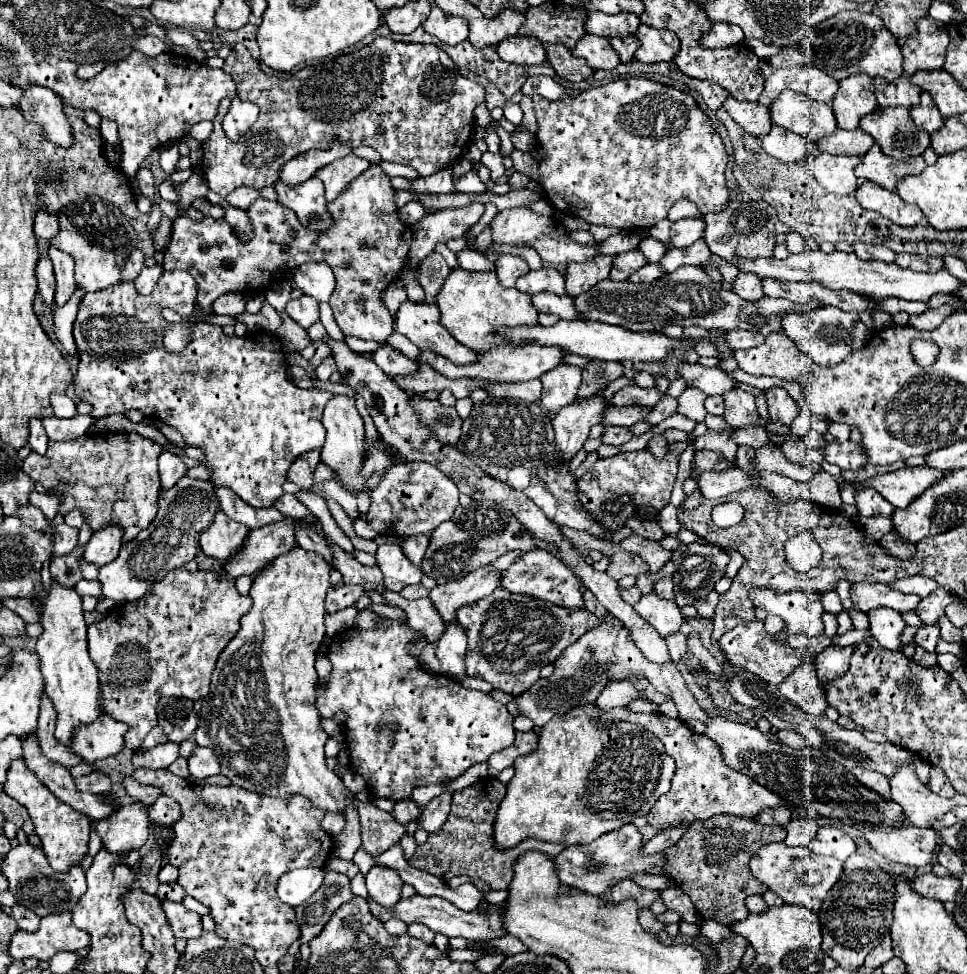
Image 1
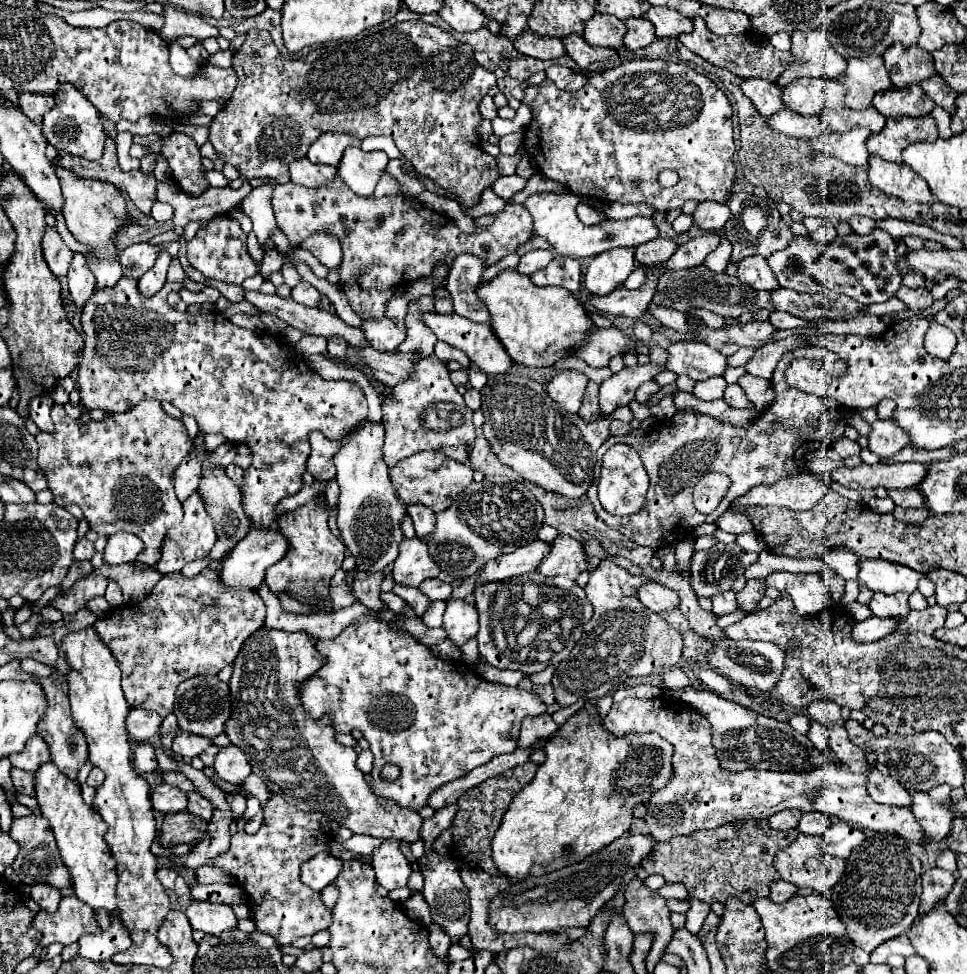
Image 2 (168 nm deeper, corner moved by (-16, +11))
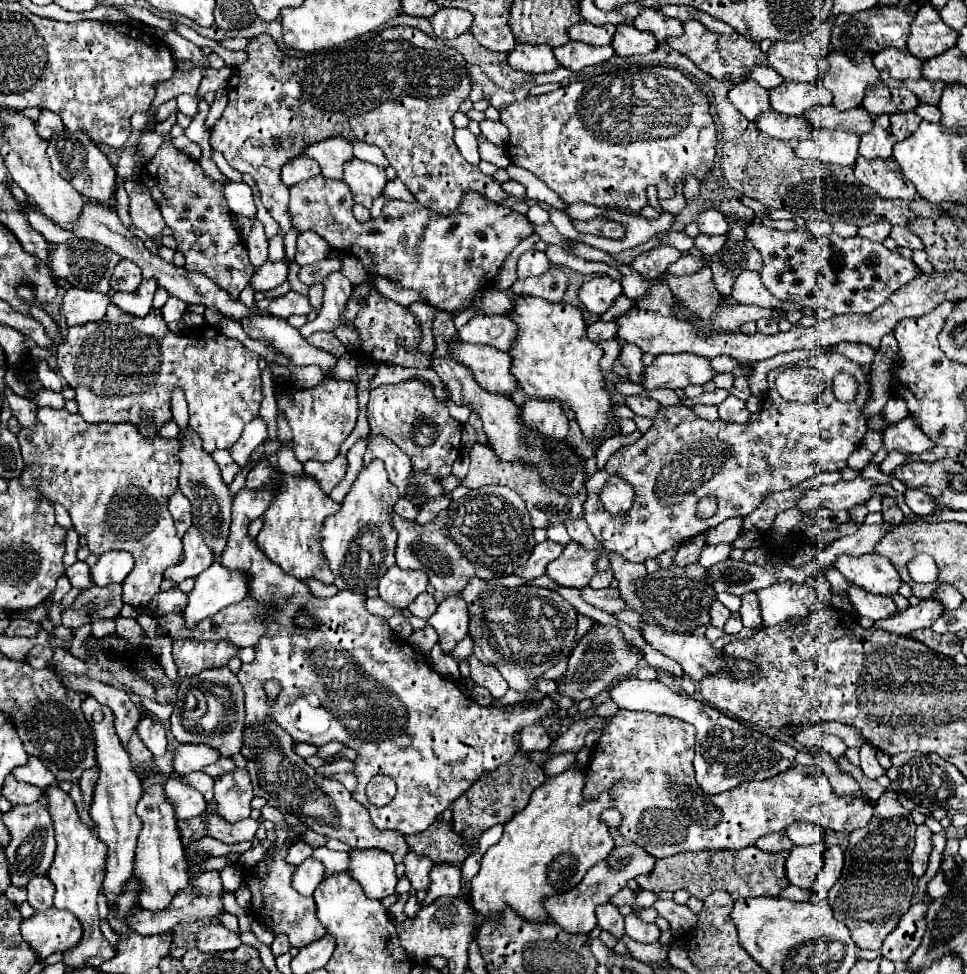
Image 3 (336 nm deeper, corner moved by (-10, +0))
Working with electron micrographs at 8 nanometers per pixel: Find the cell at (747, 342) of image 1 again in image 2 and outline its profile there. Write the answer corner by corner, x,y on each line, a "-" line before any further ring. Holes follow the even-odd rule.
774,311
770,313
770,323
776,329
796,329
796,327
806,327
806,323
802,319
796,319
784,311

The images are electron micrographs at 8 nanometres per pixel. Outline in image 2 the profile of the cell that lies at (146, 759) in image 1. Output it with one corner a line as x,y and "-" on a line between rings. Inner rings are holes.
180,731
180,733
174,737
172,751
178,753
178,755
182,755
182,757
196,757
196,755
200,755
208,745
212,745
210,739
204,739
202,735
192,735
192,733

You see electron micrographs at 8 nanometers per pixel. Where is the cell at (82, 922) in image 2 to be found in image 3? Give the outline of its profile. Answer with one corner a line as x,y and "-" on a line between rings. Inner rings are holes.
50,908
46,912
34,912
30,918
24,918
20,924
22,938
30,944
30,948
46,958
54,952
68,950
82,936
82,926
70,912
60,912

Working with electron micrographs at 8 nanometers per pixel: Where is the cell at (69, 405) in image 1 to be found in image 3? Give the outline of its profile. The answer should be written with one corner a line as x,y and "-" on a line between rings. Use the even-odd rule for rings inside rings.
44,360
36,362
36,368
38,368
38,378
42,380
44,388
50,388
50,390
54,390
54,392
62,390
62,382
60,382
60,374
56,374
54,370
50,370
50,366
48,366
48,364
44,362

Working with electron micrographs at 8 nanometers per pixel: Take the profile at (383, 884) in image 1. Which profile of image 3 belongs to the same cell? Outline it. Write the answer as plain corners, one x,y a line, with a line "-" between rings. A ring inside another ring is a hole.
350,850
348,872
370,898
382,900
394,894
398,882
394,874
394,860
384,850

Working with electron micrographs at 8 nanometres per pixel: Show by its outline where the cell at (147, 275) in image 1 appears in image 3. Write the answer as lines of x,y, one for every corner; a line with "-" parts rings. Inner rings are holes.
142,280
136,292
116,292
112,296
112,304
116,304
122,312
132,314
132,316
148,316
148,312
152,310
152,298
156,292
158,284
150,282
150,280

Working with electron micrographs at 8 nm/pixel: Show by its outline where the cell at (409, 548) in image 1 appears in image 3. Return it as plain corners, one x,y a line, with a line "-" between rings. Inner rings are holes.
398,498
398,502
394,504
394,512
406,520
414,520
418,516
418,508
412,502
406,502
406,498

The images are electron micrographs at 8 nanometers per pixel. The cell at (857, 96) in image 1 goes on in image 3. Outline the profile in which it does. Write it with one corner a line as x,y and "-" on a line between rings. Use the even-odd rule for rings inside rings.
856,48
856,50
834,50
828,52
828,70
822,78
822,86
832,92
832,104
838,110
850,110
862,104
868,86
874,86
878,78
878,70
872,64
872,54

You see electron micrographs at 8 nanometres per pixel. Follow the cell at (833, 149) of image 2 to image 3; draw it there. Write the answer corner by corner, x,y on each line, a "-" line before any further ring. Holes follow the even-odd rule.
818,128
818,130
812,130
810,138
798,142
794,152
802,158
802,164
804,162
808,162
808,164
840,164
844,168
852,168
852,172
854,172
854,162
858,156
858,142
860,142
860,136
854,134
852,130

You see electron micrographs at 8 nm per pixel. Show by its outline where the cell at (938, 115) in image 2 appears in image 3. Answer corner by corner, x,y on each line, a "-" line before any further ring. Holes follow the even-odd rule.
918,104
916,106
916,110
914,110
920,118
924,118
926,122
934,122
934,124
938,124
940,122
940,114
938,114
938,108
936,106
932,106
932,104

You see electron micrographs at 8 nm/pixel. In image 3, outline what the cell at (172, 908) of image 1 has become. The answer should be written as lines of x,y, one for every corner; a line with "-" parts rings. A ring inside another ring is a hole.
222,924
202,926
198,932
198,950
200,952
226,952
238,948
242,942
236,932
230,932

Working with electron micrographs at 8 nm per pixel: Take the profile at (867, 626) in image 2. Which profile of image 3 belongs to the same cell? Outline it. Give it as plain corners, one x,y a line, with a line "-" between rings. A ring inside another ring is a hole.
930,598
926,602
920,602
918,606
912,606
912,608
904,610
904,612
898,612
896,616
878,620
874,628
890,630
890,632
896,632
896,634
908,634
912,630
932,626
936,622
936,618
942,616
942,614
944,614
942,602

